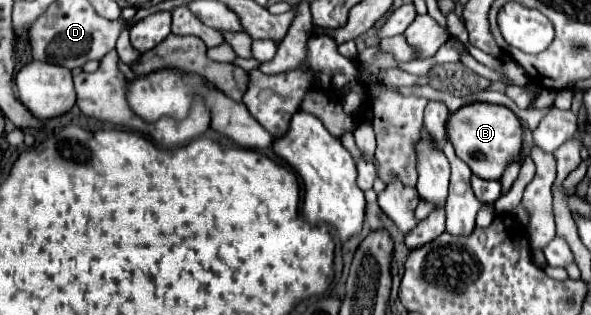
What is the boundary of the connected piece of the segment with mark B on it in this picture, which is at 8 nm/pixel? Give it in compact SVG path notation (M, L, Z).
M473 103L461 107L447 121L447 137L451 139L457 157L465 161L473 175L481 179L499 181L507 165L515 161L523 163L523 127L519 117L505 105Z

